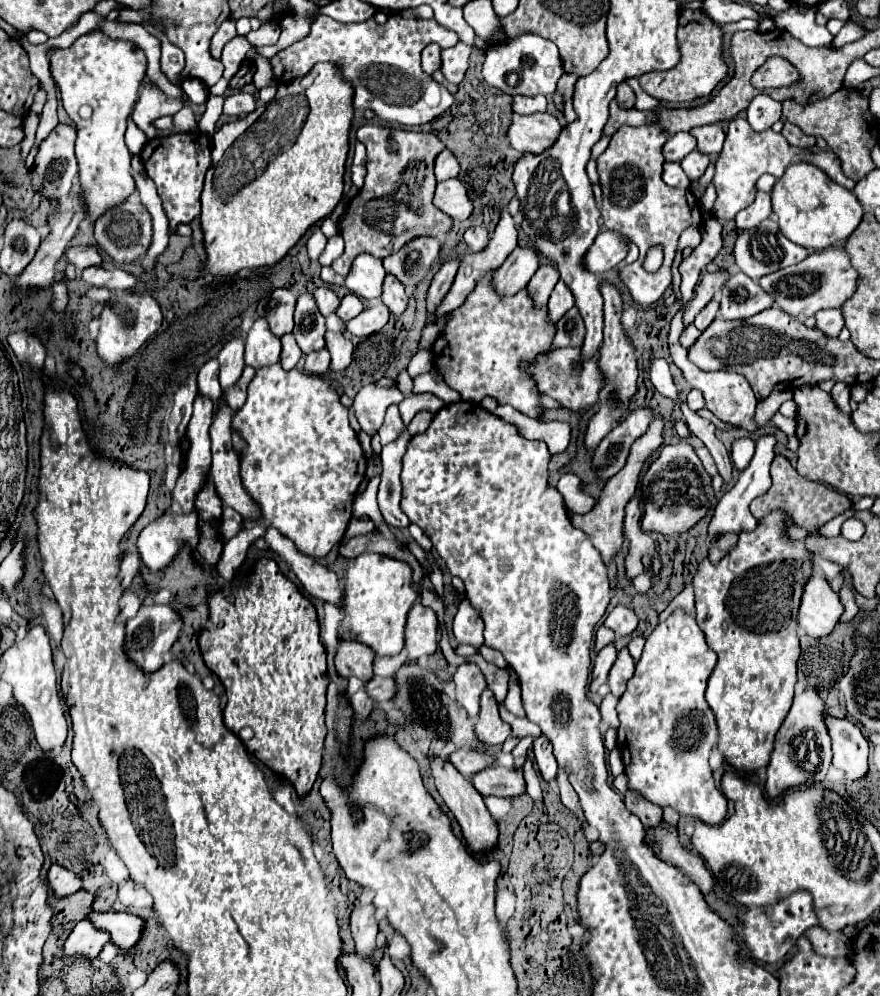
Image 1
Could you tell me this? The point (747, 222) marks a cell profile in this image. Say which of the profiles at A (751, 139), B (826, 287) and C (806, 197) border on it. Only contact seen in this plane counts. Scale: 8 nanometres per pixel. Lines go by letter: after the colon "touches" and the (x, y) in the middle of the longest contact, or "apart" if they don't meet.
A: touches (746, 206)
B: apart
C: touches (771, 205)

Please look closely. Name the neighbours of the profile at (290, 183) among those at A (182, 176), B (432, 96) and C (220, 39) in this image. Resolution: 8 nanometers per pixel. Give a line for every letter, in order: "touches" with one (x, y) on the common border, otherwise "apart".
A: touches (204, 177)
B: touches (342, 74)
C: apart

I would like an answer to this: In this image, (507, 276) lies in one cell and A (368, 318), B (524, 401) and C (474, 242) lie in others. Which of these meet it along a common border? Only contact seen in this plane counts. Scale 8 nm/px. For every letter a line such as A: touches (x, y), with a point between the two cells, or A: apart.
A: apart
B: touches (503, 294)
C: apart

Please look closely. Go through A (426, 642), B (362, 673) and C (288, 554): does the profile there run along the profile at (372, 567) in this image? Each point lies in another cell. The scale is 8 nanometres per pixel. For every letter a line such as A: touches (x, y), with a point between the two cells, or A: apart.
A: touches (406, 622)
B: touches (360, 642)
C: touches (343, 594)

